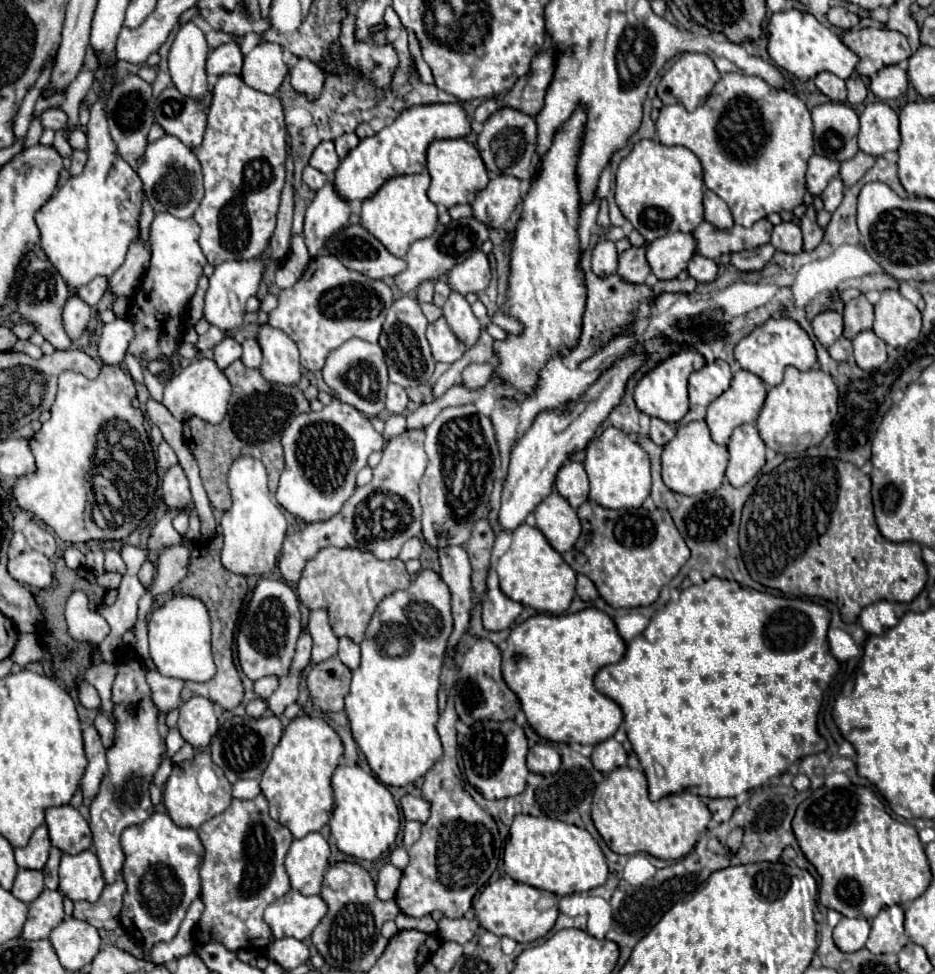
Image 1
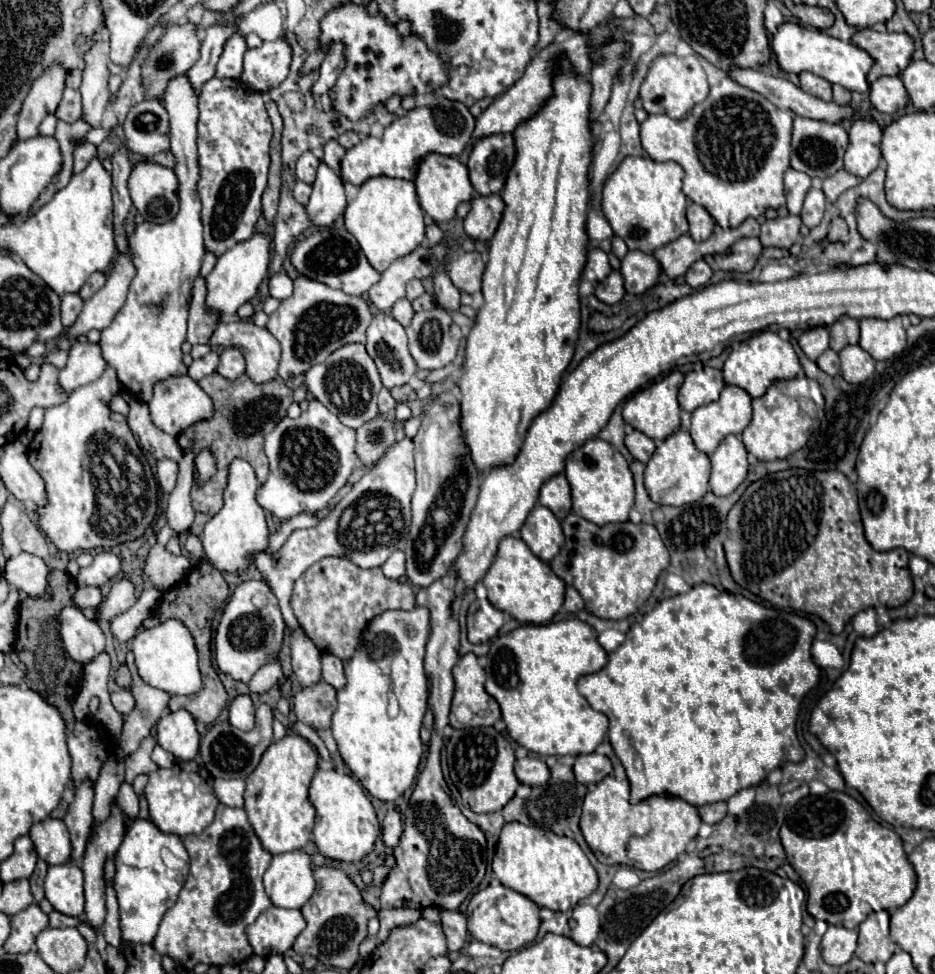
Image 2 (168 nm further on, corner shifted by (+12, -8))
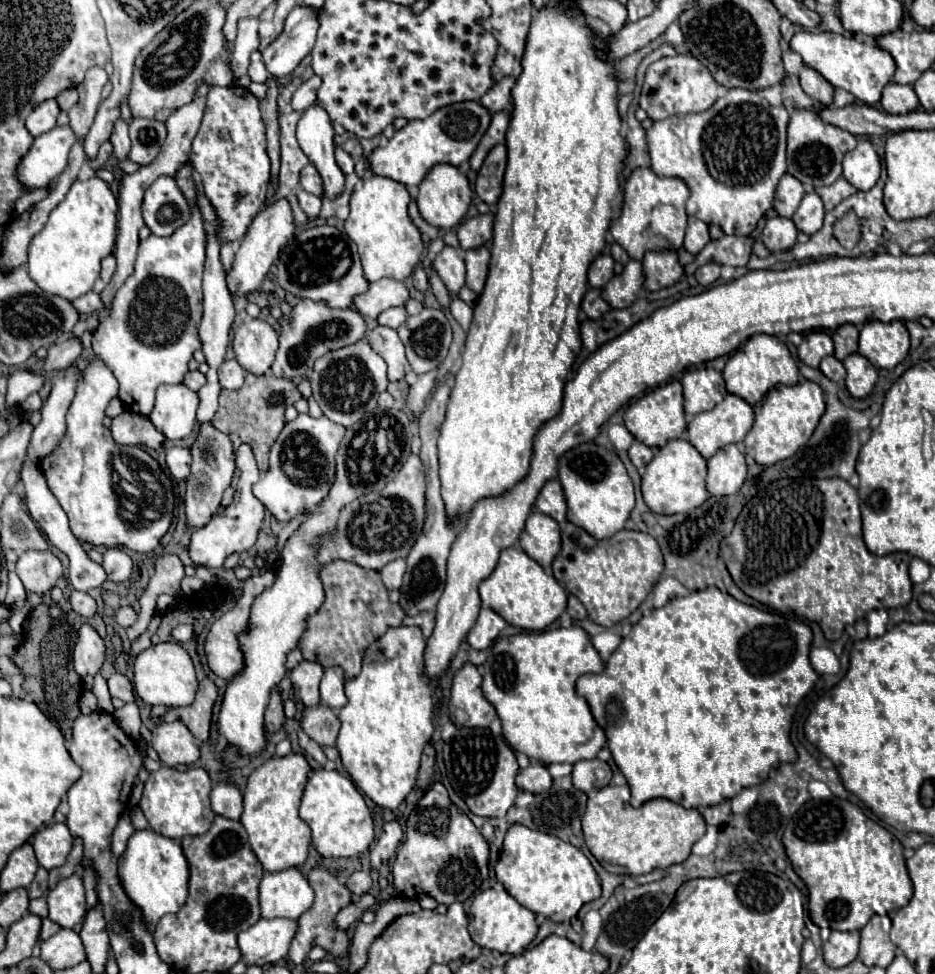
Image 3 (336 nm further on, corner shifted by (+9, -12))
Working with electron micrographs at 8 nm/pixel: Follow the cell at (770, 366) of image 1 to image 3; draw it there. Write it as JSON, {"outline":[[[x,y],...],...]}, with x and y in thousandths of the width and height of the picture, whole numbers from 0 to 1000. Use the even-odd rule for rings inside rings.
{"outline":[[[810,343],[810,345],[803,345],[799,351],[795,351],[788,357],[788,361],[778,370],[778,374],[773,378],[773,388],[778,394],[778,402],[795,409],[799,415],[805,417],[816,411],[816,407],[820,405],[822,398],[827,398],[831,394],[840,394],[840,396],[852,394],[855,380],[837,351],[833,351],[829,345]]]}

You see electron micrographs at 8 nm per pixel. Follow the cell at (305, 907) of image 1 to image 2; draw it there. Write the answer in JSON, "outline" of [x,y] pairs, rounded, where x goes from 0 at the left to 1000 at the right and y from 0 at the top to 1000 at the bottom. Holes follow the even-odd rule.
{"outline":[[[284,932],[272,949],[263,953],[265,965],[272,973],[272,979],[276,982],[289,982],[289,979],[304,979],[308,973],[312,973],[319,959],[327,953],[327,945],[321,934],[308,934],[308,932]]]}

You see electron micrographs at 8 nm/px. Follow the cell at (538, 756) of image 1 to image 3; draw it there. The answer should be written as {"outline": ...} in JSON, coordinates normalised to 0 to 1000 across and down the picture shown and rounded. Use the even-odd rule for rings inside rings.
{"outline":[[[568,784],[561,791],[555,791],[553,795],[553,809],[564,813],[583,813],[589,809],[589,795],[581,784]]]}

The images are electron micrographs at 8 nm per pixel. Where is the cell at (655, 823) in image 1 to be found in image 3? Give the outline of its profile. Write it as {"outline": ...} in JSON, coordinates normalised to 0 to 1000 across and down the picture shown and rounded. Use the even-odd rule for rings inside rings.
{"outline":[[[647,807],[630,815],[621,846],[626,867],[641,887],[649,891],[649,895],[683,899],[735,883],[739,869],[754,856],[754,842],[748,832],[735,832],[709,819],[677,830],[673,819],[673,807]]]}

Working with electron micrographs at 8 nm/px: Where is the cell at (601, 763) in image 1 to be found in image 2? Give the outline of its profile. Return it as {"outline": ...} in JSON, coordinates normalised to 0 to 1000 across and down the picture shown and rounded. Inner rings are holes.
{"outline":[[[637,772],[618,776],[612,789],[614,789],[616,801],[622,805],[637,805],[644,799],[648,799],[650,795],[655,795],[652,778],[646,774],[637,774]]]}

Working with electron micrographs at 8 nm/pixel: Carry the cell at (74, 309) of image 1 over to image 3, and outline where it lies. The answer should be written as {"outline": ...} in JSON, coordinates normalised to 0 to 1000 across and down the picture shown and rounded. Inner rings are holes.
{"outline":[[[93,300],[91,304],[78,308],[78,314],[84,318],[84,320],[104,320],[106,316],[110,316],[110,310],[108,310],[108,304],[104,300]]]}

